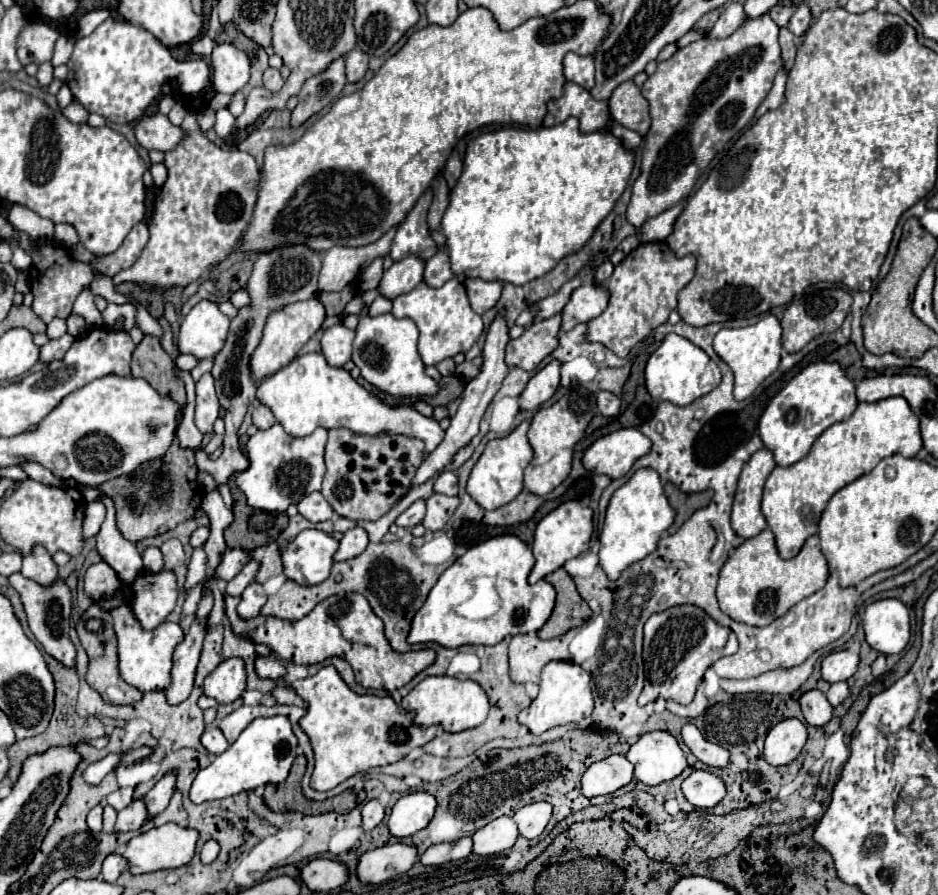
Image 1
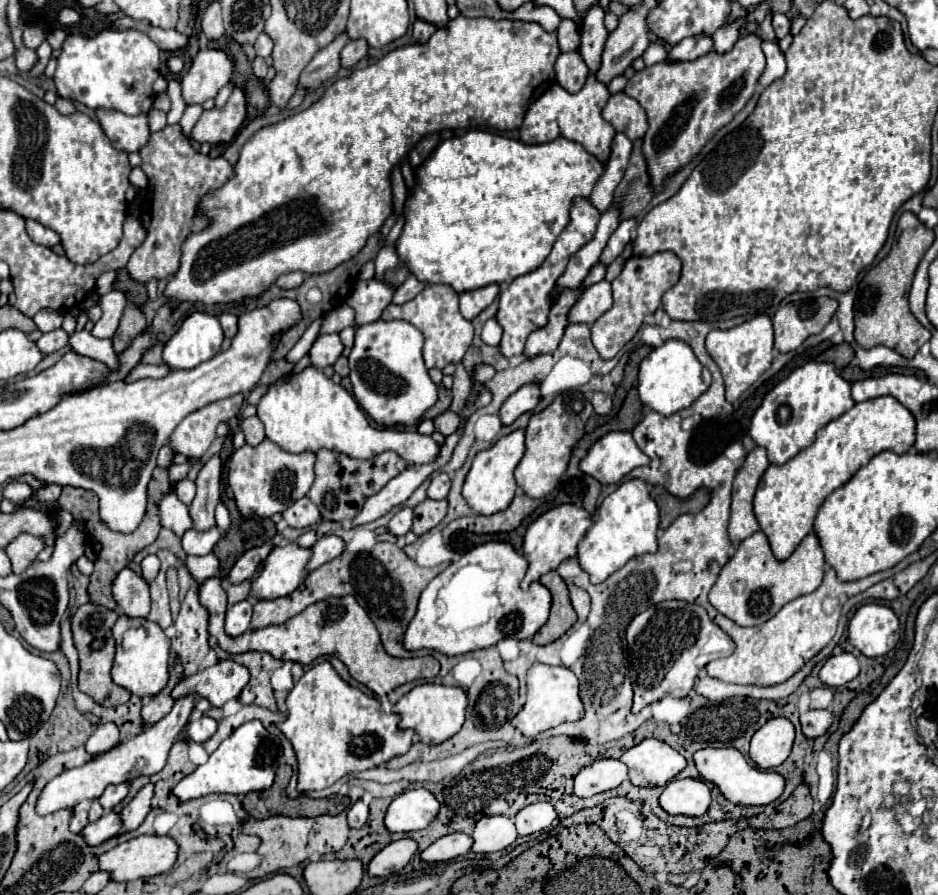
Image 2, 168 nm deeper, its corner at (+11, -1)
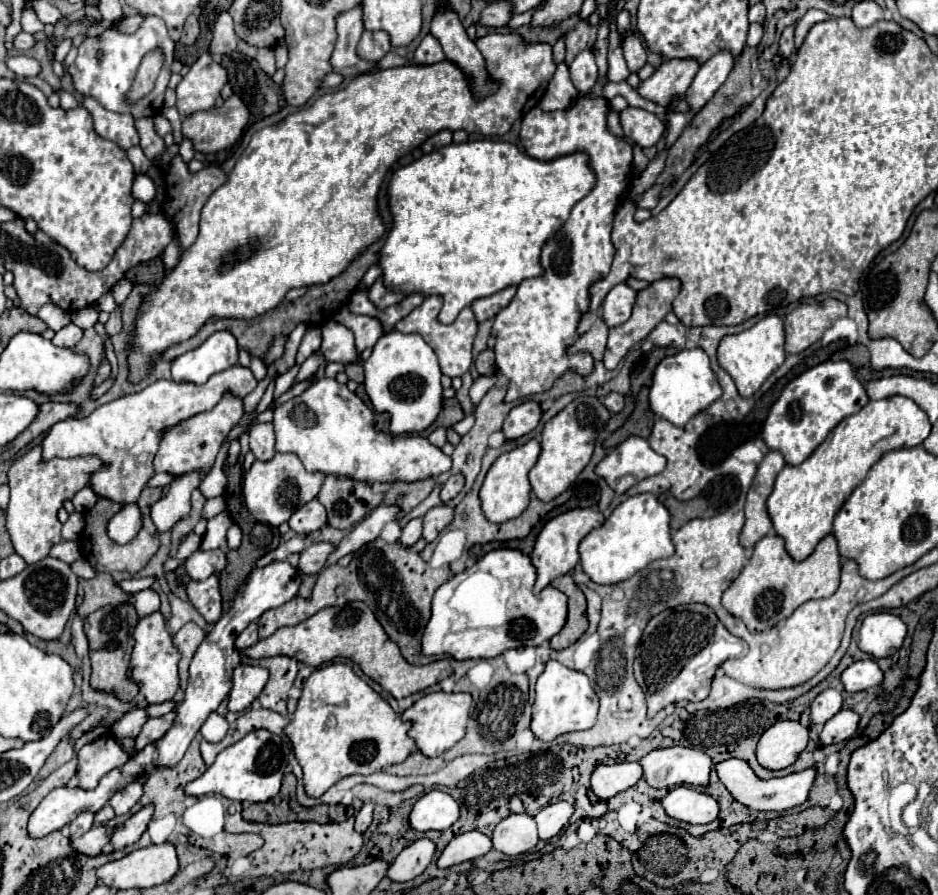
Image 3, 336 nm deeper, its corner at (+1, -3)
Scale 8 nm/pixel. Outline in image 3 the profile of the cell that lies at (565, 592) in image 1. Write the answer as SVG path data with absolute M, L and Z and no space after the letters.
M563 575L559 579L553 579L551 585L559 591L563 591L569 597L569 615L567 615L567 623L563 625L563 629L551 637L551 647L553 649L565 649L571 643L575 643L587 629L587 615L585 615L585 595L581 593L581 589L575 585L575 581L571 579L571 575Z

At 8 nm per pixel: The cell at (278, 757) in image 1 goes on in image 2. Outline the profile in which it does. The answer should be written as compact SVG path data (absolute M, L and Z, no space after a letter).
M247 721L239 729L235 729L209 757L205 765L199 765L191 775L181 779L173 793L181 801L189 801L195 797L211 795L211 793L231 793L231 795L247 795L251 791L265 791L273 785L273 777L277 771L277 751L279 745L271 737L271 733L263 727L261 721Z

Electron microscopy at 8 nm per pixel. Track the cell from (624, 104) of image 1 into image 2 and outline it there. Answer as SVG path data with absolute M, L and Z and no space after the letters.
M617 93L609 97L603 109L603 117L613 125L615 131L625 133L631 141L643 139L647 131L647 115L643 107L625 93Z

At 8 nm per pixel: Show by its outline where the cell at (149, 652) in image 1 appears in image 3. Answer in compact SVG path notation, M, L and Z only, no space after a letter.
M157 611L143 619L139 619L135 631L133 631L135 647L131 653L131 665L127 671L127 677L137 683L139 691L147 699L147 703L165 703L171 701L179 689L179 675L177 675L177 663L181 659L177 647L171 641L171 635L165 625L165 617Z

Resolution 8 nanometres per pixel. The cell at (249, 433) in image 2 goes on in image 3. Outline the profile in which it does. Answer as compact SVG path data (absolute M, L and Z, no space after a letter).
M255 423L249 429L249 445L259 461L269 461L275 455L275 431L271 423Z

